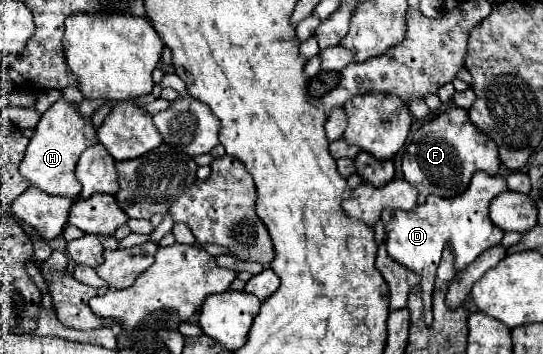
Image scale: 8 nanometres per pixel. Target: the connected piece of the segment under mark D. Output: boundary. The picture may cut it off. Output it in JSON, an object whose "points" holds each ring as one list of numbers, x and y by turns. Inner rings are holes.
{"points":[[475,173,473,181,469,183,469,189,461,193,461,197,443,199,443,197,427,197,427,203,417,205,411,211,401,209,385,209,381,213,381,221,387,231,387,251,391,259,405,265,407,269,415,271,421,277,421,289,423,289,423,305,425,305,425,321,431,325,431,295,433,295,433,283,437,265,441,259,441,251,449,247,455,253,455,269,461,271,469,263,473,263,485,249,501,243,503,231,493,225,489,219,489,203,499,195,509,191,505,185,505,179,501,175,489,177,487,173]]}

